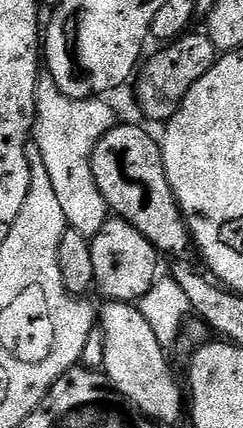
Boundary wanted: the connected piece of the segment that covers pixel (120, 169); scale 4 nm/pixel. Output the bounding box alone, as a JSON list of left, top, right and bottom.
[92,124,193,256]

